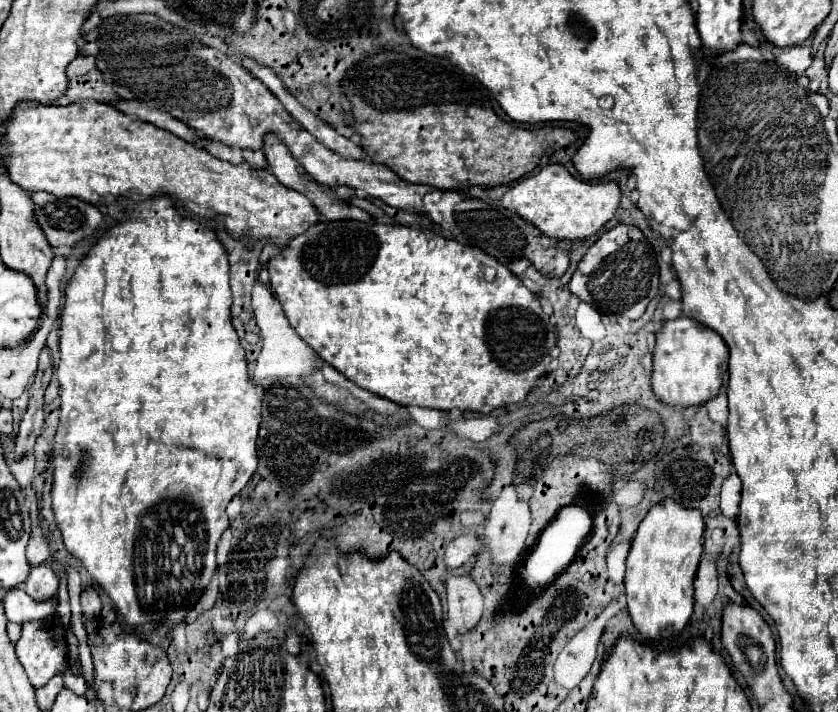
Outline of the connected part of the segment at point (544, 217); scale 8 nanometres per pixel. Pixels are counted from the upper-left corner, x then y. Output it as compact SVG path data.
M550 163L536 175L510 187L502 197L502 205L534 223L548 237L580 241L596 235L598 229L614 217L620 197L622 191L616 181L578 181L564 165Z

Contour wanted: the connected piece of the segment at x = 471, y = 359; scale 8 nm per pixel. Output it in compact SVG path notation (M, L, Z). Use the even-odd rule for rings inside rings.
M320 221L312 225L300 237L294 237L276 257L268 261L270 285L278 295L278 301L290 321L292 329L334 369L338 369L344 377L348 377L358 387L386 397L398 405L410 407L428 407L428 409L460 409L460 411L476 411L488 415L498 407L506 407L512 403L522 403L528 393L536 387L536 381L542 379L552 361L552 351L556 349L556 331L550 321L550 315L544 313L540 305L540 297L532 293L506 265L498 263L492 255L482 251L480 247L462 245L456 239L444 237L428 237L422 229L412 229L404 225L382 225L382 223L358 223L358 221ZM486 267L496 269L494 281L484 277Z

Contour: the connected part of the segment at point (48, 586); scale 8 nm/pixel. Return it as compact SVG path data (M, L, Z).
M38 565L30 571L28 579L22 583L22 589L34 599L56 597L58 593L58 577L48 565Z

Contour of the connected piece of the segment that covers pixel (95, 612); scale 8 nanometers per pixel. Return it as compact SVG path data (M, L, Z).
M84 589L82 595L80 595L80 603L82 603L82 613L84 613L84 619L88 621L94 621L98 619L100 615L100 599L98 599L98 593L94 589Z

